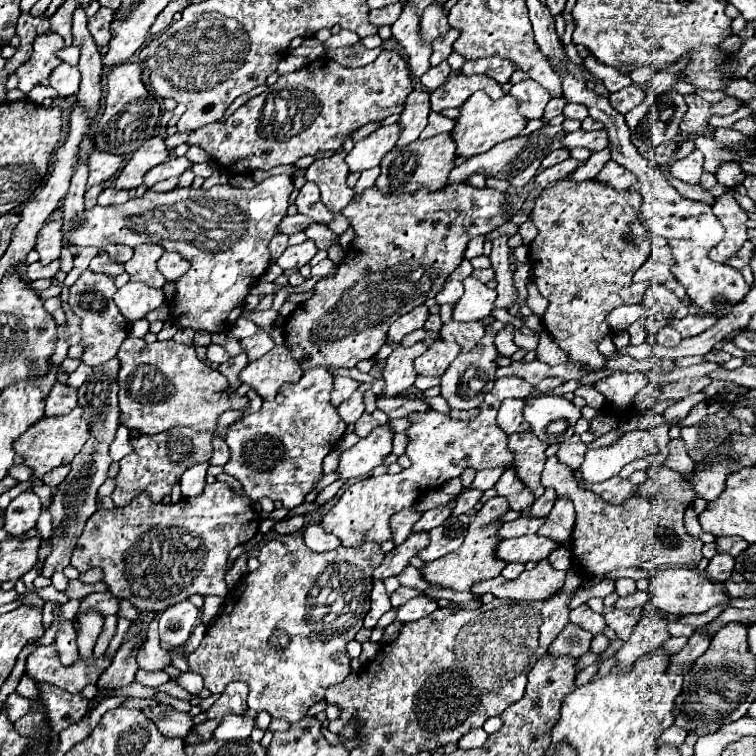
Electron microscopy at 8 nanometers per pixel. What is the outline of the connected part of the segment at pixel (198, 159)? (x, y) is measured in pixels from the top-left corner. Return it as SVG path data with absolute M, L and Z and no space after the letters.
M196 145L191 146L185 156L192 162L192 164L203 163L209 160L208 154Z

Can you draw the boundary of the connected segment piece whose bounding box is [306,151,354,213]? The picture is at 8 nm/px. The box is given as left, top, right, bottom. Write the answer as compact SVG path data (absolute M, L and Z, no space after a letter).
M336 151L328 159L316 159L308 169L306 169L306 179L316 183L322 193L322 203L332 211L340 213L354 197L354 189L346 185L348 177L348 165L344 163L346 153Z

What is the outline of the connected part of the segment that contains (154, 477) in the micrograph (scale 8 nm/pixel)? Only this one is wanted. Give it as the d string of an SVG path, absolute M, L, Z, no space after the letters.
M176 427L158 435L140 435L132 439L134 451L120 461L120 471L116 475L116 489L110 495L116 507L126 507L136 495L148 493L154 503L160 503L164 495L172 491L172 485L182 477L182 473L196 465L212 459L212 437L210 433L198 433L190 427Z

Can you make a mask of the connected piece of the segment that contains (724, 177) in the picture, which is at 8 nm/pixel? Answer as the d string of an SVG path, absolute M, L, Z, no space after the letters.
M722 163L714 175L716 175L716 181L728 189L736 189L738 185L742 185L746 177L746 173L738 163Z

